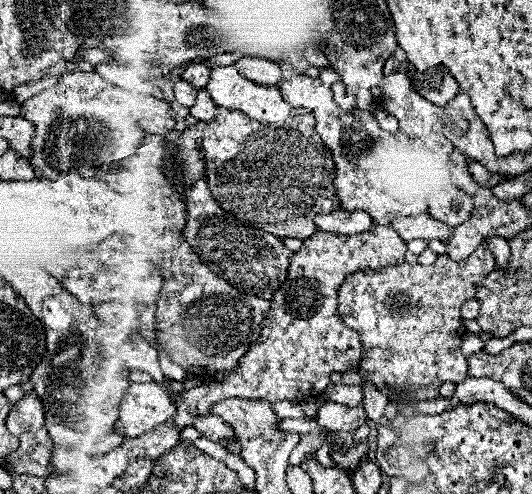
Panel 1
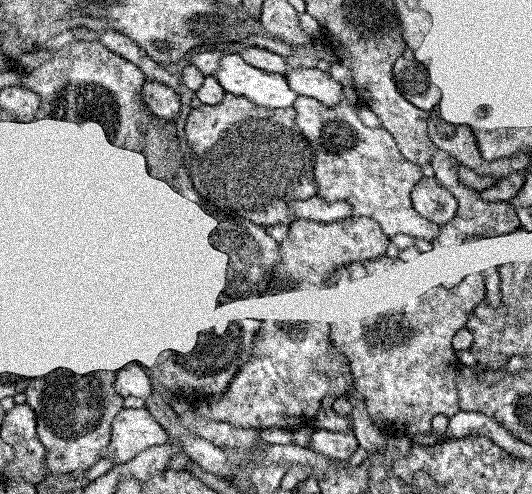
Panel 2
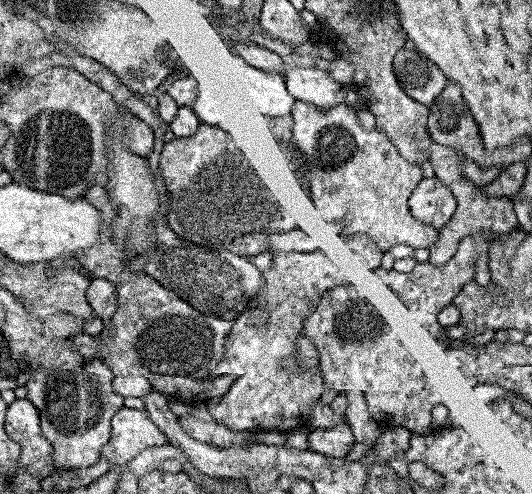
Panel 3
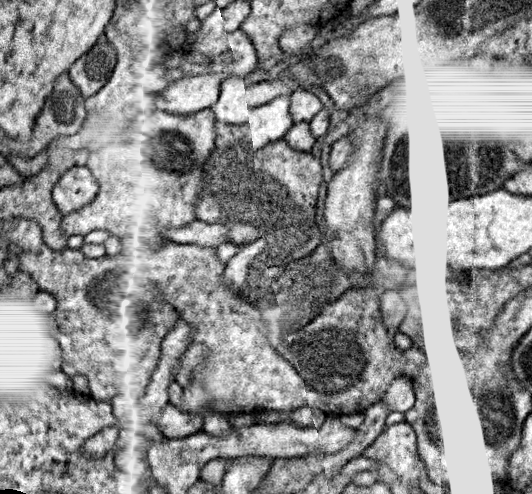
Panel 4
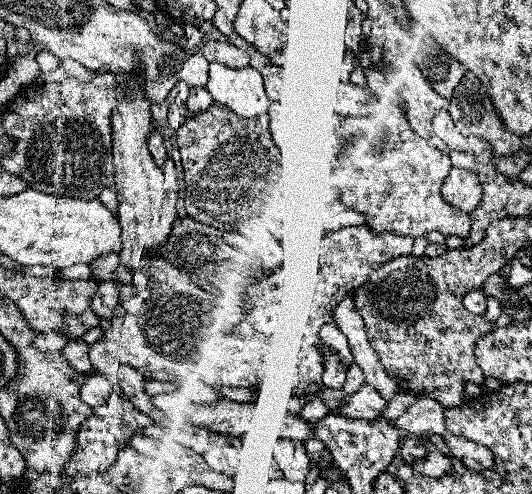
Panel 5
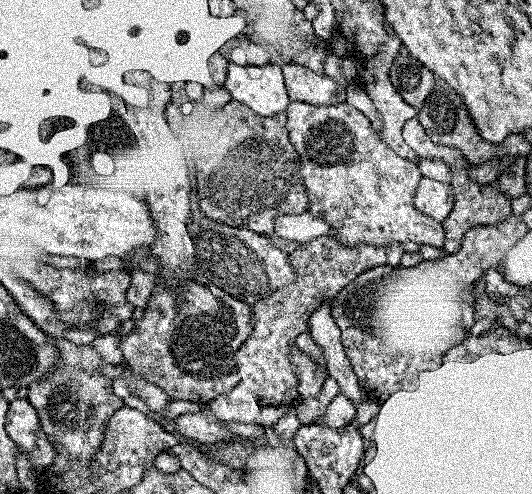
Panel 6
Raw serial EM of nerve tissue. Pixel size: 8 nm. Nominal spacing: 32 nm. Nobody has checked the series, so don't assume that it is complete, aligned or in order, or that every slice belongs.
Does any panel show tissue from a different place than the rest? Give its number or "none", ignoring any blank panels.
none

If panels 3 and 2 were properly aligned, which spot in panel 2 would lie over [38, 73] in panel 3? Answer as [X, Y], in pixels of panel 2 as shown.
[60, 46]

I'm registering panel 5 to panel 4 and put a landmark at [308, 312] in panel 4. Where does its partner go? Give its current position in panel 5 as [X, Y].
[202, 279]

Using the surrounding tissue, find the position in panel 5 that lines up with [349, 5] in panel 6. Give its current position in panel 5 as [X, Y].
[377, 15]

